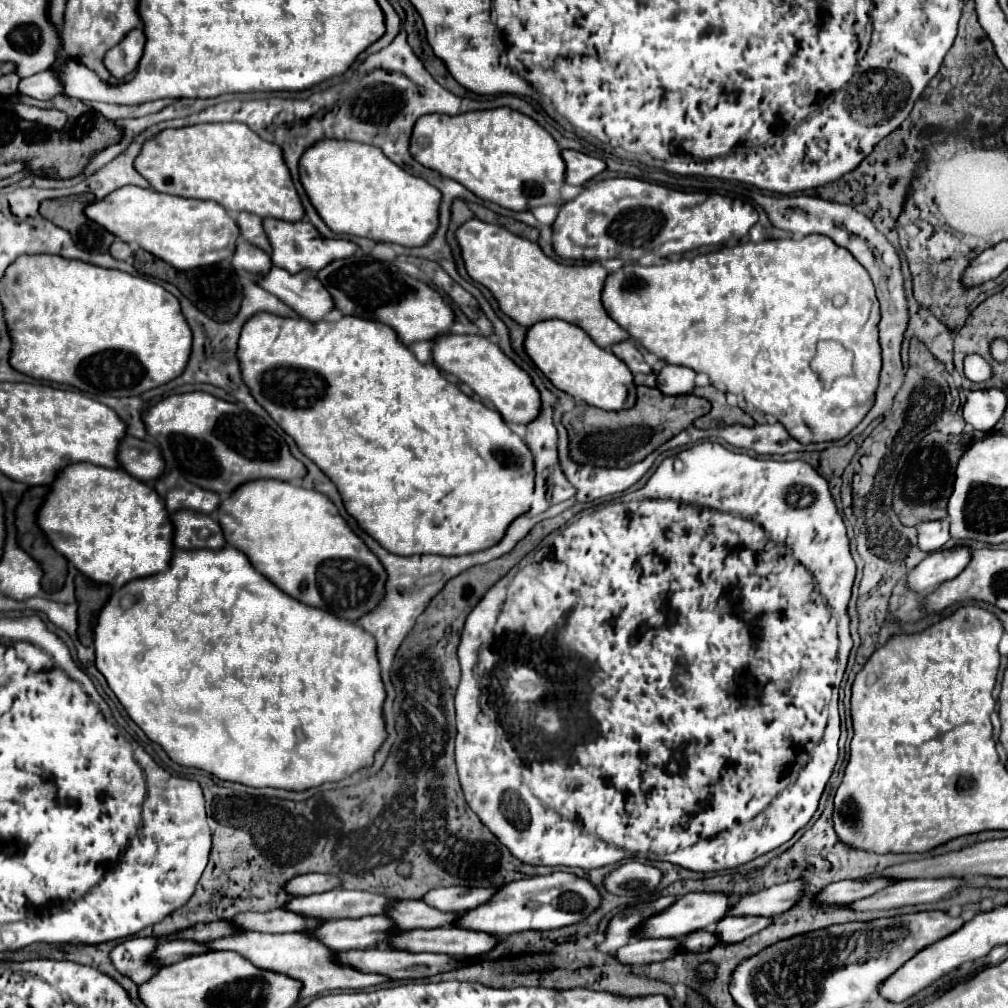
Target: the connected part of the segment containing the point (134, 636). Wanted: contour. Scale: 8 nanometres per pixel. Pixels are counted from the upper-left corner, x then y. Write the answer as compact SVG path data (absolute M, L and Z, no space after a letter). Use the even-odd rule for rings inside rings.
M232 546L222 550L176 550L170 568L162 574L128 582L124 588L114 592L106 606L98 614L94 628L96 646L96 668L104 674L110 690L116 694L128 716L144 730L144 734L160 744L164 752L178 764L200 768L220 780L238 782L250 788L282 788L290 792L304 792L308 788L322 786L326 782L344 780L354 772L372 766L374 754L386 742L386 722L382 710L386 691L380 674L380 662L376 654L376 642L372 634L366 634L362 626L344 622L324 610L316 610L300 604L286 596L282 590L272 586L262 574L258 574L246 554ZM128 602L134 602L126 608Z

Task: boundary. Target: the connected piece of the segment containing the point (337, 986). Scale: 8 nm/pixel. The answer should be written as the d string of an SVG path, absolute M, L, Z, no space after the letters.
M246 932L236 936L226 936L214 942L208 942L210 950L236 950L242 956L246 956L254 966L264 970L274 970L288 974L302 982L300 998L312 998L316 994L322 994L324 990L362 990L370 986L380 986L384 982L390 982L390 978L382 974L364 974L354 970L352 966L346 966L336 960L336 952L318 942L314 936L296 932L296 934L260 934L260 932Z

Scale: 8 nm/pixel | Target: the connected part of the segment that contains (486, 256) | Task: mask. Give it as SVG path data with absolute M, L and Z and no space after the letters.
M478 218L468 220L456 232L462 246L462 258L470 278L484 284L500 302L502 312L524 326L534 326L536 322L560 318L570 324L580 326L594 342L608 348L624 342L628 332L618 326L602 304L602 288L608 270L602 262L594 260L588 264L562 264L548 258L536 242L520 238L502 226L482 222Z

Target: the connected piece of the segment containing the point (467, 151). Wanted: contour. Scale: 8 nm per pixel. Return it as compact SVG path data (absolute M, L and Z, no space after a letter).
M510 108L466 112L460 116L422 116L412 132L410 154L422 166L514 212L558 204L560 190L566 184L566 164L558 142L536 120Z

